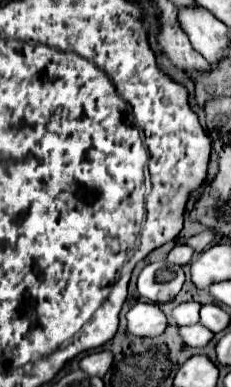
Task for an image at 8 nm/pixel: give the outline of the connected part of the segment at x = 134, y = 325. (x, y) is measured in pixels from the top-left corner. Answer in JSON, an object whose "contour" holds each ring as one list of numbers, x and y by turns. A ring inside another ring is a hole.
{"contour":[[138,302,128,312,128,332,134,336,158,336,166,330,168,318,158,304]]}

